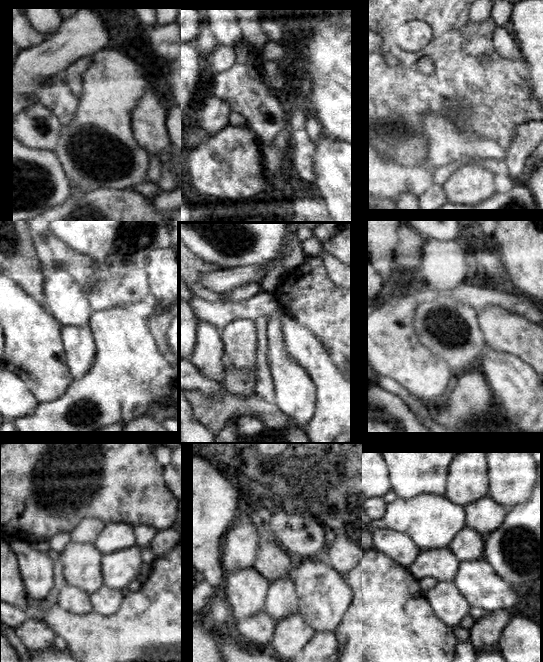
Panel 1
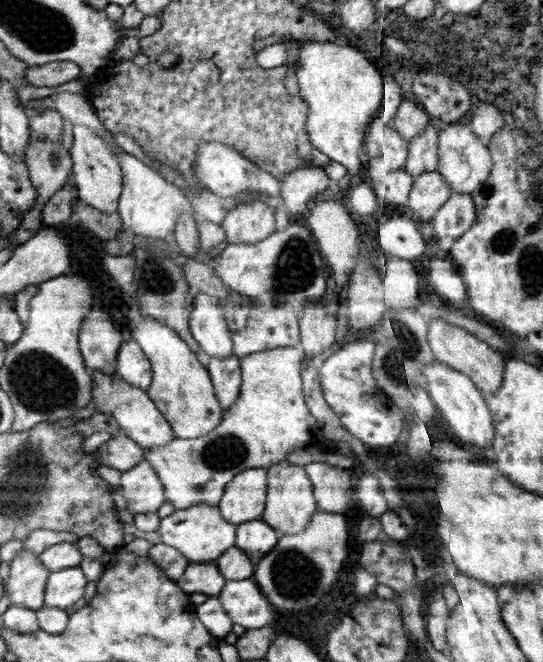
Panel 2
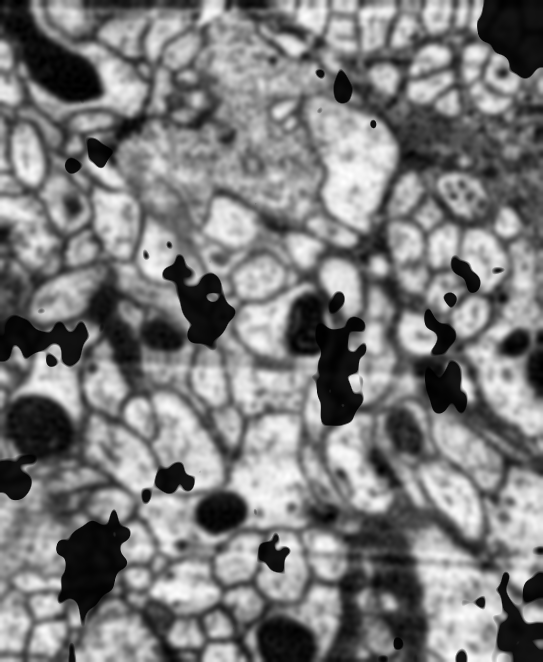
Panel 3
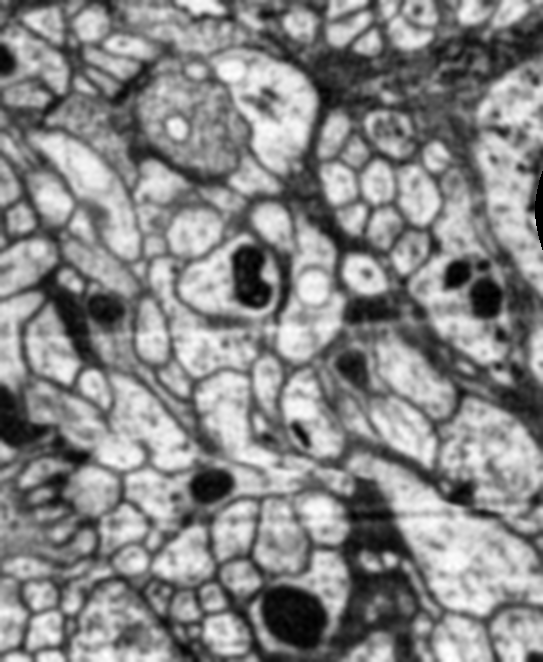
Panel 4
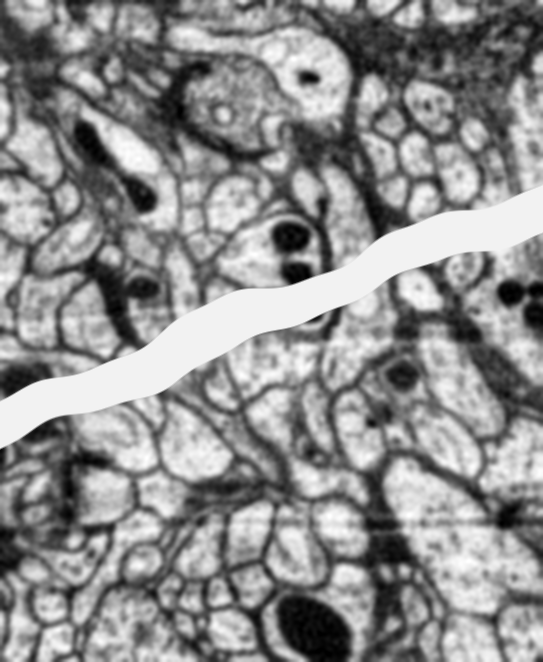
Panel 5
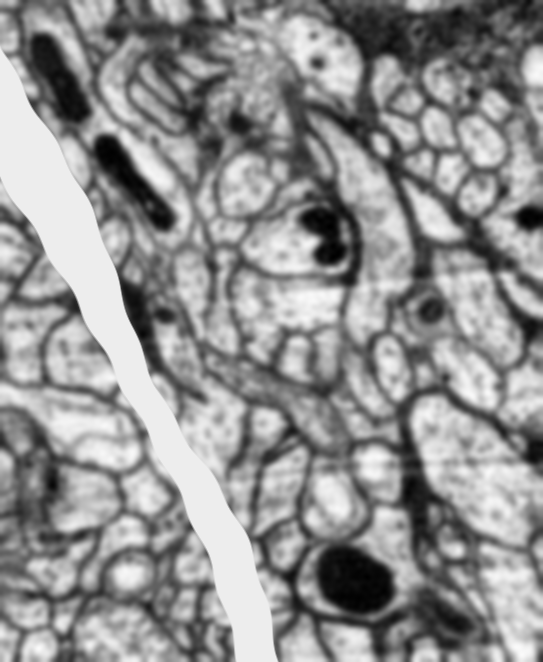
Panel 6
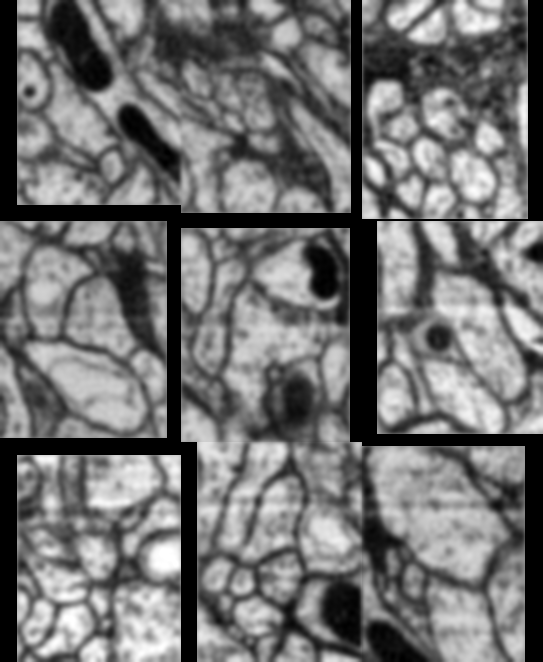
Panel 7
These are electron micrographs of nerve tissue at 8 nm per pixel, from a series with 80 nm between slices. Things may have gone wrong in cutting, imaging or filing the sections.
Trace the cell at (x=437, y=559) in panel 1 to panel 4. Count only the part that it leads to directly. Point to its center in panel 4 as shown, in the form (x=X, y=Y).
(x=184, y=607)

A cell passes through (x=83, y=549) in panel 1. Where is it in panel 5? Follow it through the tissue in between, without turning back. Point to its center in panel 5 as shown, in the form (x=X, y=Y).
(x=25, y=630)

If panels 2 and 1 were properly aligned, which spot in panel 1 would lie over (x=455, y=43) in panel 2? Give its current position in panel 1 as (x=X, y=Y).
(x=309, y=474)

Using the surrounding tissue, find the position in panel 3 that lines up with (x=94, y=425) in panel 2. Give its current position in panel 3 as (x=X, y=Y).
(x=93, y=475)

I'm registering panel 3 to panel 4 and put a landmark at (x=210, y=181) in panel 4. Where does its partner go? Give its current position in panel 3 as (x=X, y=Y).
(x=279, y=222)

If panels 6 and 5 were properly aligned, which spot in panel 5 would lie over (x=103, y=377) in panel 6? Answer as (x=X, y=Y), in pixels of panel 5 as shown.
(x=107, y=338)

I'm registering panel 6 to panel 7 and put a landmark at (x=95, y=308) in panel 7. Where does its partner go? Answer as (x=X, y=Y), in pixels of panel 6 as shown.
(x=71, y=347)

